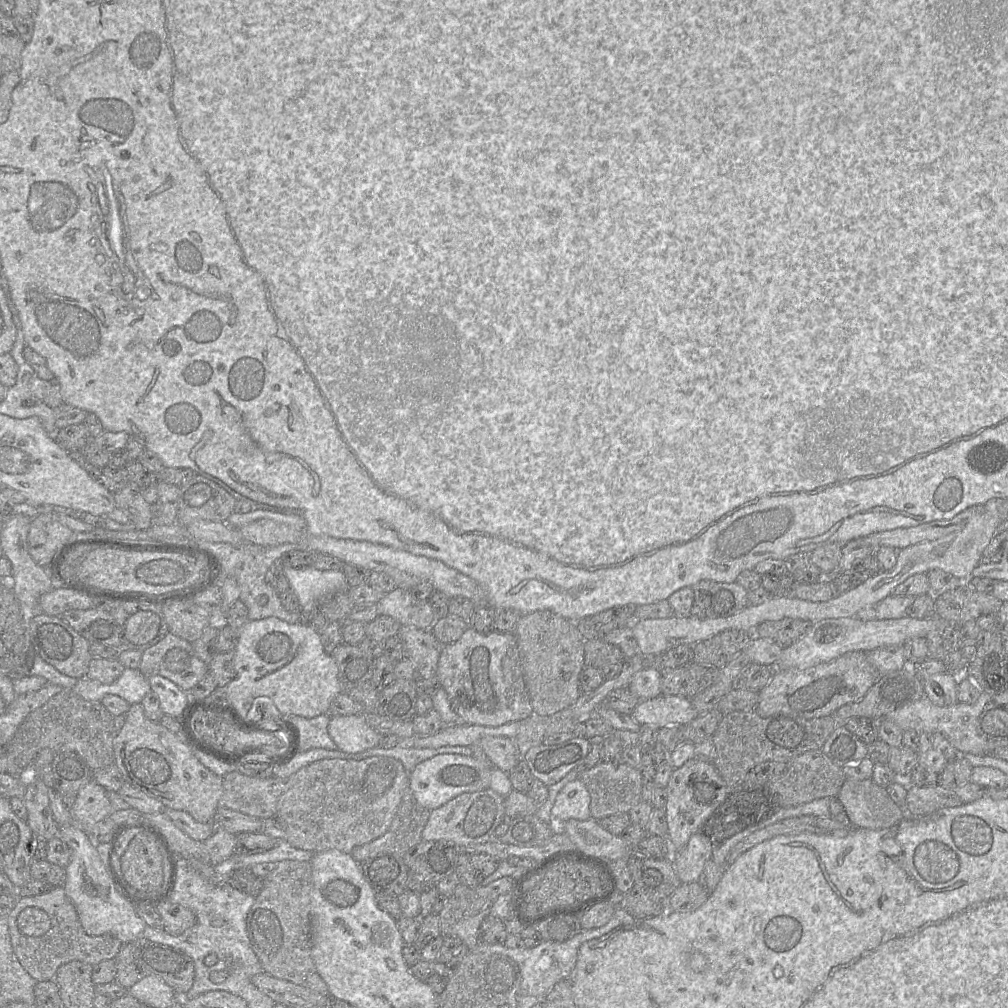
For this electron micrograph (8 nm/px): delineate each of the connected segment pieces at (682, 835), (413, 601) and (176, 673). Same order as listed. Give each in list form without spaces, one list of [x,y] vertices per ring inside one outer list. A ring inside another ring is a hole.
[[[694,758],[674,769],[665,789],[667,802],[664,810],[668,825],[666,837],[677,850],[683,849],[690,837],[700,832],[705,820],[731,791],[712,762]]]
[[[396,587],[377,603],[379,615],[390,616],[401,625],[430,630],[436,621],[429,600],[417,599],[410,590]]]
[[[171,632],[142,652],[138,669],[146,677],[159,675],[169,679],[187,693],[208,673],[208,665],[196,656],[192,643]]]

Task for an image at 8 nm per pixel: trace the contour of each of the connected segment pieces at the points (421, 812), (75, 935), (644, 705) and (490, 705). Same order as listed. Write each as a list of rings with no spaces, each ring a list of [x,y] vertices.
[[[408,786],[390,828],[375,840],[353,848],[351,856],[360,863],[379,853],[404,855],[422,841],[422,831],[431,811],[417,803]]]
[[[54,886],[45,894],[20,897],[8,915],[8,926],[19,962],[38,982],[53,980],[58,968],[71,961],[95,965],[114,959],[122,945],[120,940],[110,935],[87,934],[62,886]]]
[[[659,695],[641,700],[631,716],[641,726],[661,729],[666,726],[686,726],[698,715],[690,699],[675,695]]]
[[[469,626],[460,639],[442,646],[436,678],[462,723],[499,727],[533,714],[513,632],[480,633]]]

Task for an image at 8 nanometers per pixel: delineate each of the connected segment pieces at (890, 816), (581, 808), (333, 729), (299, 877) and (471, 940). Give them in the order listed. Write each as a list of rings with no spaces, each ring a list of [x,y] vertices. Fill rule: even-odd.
[[[846,779],[836,798],[855,828],[883,830],[904,819],[904,811],[872,779]]]
[[[579,779],[567,783],[558,793],[551,810],[553,827],[567,820],[585,821],[590,819],[590,795]]]
[[[362,714],[330,716],[328,733],[344,753],[356,754],[379,746],[380,734],[366,723]]]
[[[284,860],[277,863],[276,868],[263,878],[263,888],[247,914],[246,929],[264,973],[329,995],[328,987],[317,973],[311,956],[311,890],[310,861]]]
[[[510,876],[499,878],[487,886],[467,887],[459,884],[452,895],[447,897],[443,909],[438,914],[441,937],[459,938],[468,949],[479,943],[479,928],[482,921],[490,915],[490,909],[500,895],[509,893],[512,879]]]

